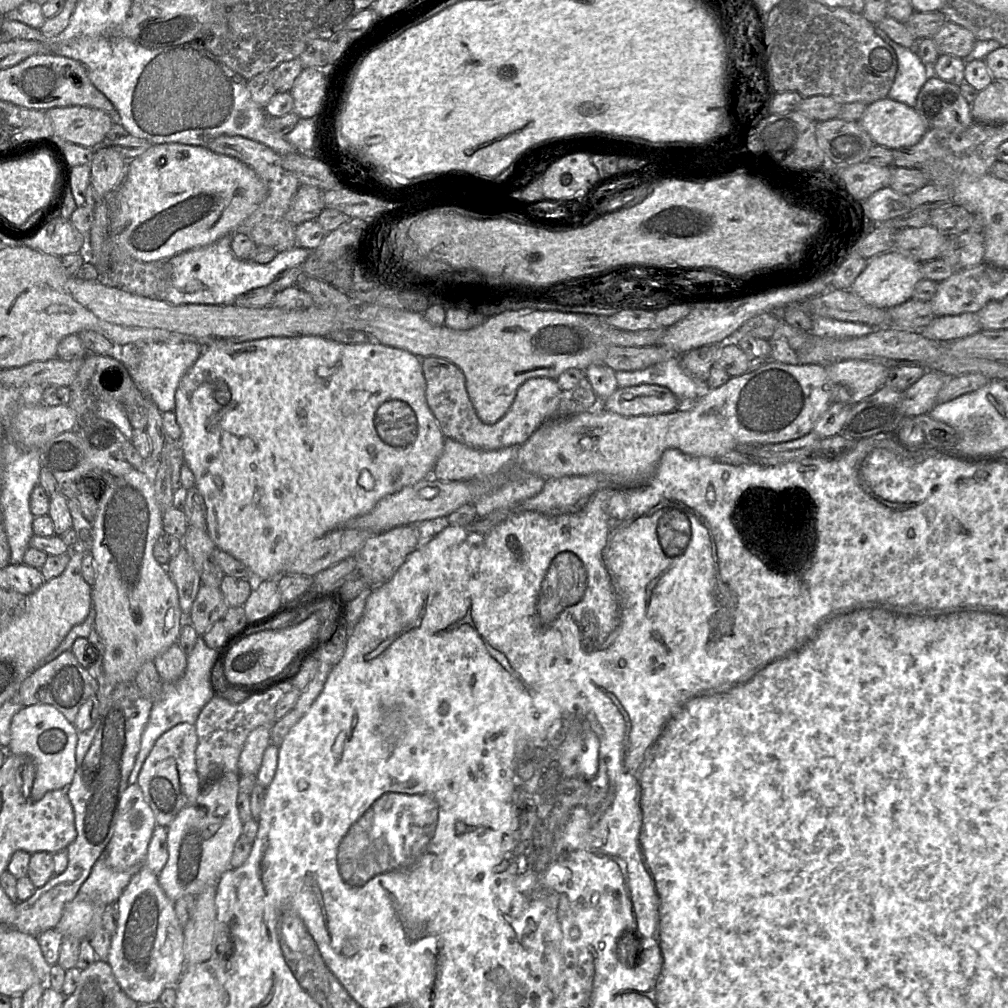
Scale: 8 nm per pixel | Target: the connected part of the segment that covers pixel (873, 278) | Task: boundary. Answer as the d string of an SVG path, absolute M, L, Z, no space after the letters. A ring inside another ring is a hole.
M888 250L873 257L855 279L850 290L866 303L879 308L891 308L912 299L916 283L923 279L920 262L896 251Z

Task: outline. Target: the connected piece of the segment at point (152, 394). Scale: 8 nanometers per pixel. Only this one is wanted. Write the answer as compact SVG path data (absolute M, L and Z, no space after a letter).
M194 340L180 343L152 342L119 346L117 359L126 367L130 377L143 395L164 412L174 412L175 393L183 375L200 357L202 346Z

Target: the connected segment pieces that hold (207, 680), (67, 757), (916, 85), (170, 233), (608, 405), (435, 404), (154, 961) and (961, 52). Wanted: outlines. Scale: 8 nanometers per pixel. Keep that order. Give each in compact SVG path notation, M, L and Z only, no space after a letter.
M199 636L194 649L187 655L187 666L184 675L176 681L163 683L159 698L153 704L149 721L142 733L140 750L128 778L129 785L137 782L145 759L153 748L156 740L163 733L180 723L195 725L202 708L221 687L216 671L221 655L221 646L216 650L209 648L202 636Z
M48 704L24 706L12 718L11 739L6 752L30 757L36 768L30 798L40 800L45 793L58 789L67 789L71 784L76 768L75 752L78 742L78 730L56 708Z
M877 26L878 34L895 50L898 70L888 96L910 107L915 107L918 94L931 76L931 66L924 64L915 49L892 43L891 38Z
M179 143L152 144L145 153L128 161L128 169L117 190L117 208L110 213L112 242L141 262L168 260L174 255L205 247L241 228L243 221L265 200L266 184L241 161L212 152L207 147Z
M652 384L618 387L602 401L605 410L627 417L666 414L679 405L679 399L668 388Z
M436 356L420 359L426 381L426 401L444 437L473 448L497 450L520 446L546 420L556 417L556 410L564 396L555 379L528 379L518 388L507 412L496 423L486 424L478 417L466 390L464 374L456 365Z
M144 867L131 878L115 904L118 923L106 962L132 1000L138 1004L158 1001L165 988L175 987L185 970L184 929L176 916L174 901L160 887L158 874Z
M946 20L932 36L940 54L951 54L966 59L972 51L976 38L968 29Z

